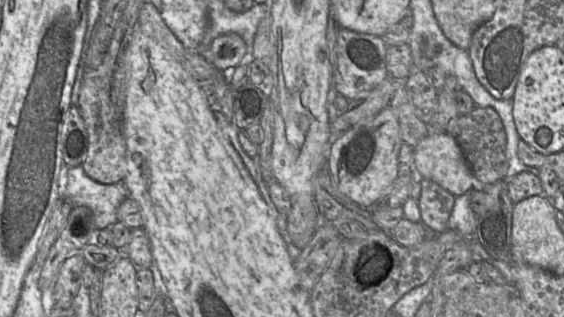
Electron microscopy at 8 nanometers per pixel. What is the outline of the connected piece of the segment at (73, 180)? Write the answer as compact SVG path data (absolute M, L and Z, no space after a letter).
M82 166L69 167L65 177L64 196L73 206L88 207L96 230L117 223L117 209L129 194L123 184L100 184L89 178Z

